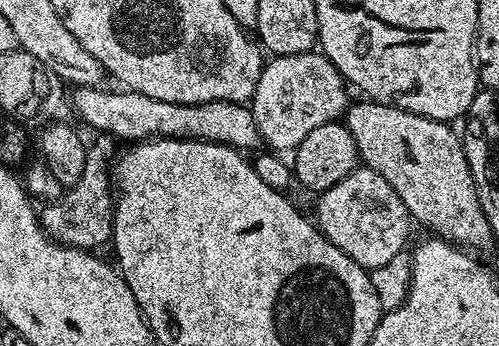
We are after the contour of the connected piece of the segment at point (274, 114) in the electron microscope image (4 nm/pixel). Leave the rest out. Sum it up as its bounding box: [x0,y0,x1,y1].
[250,51,351,151]

